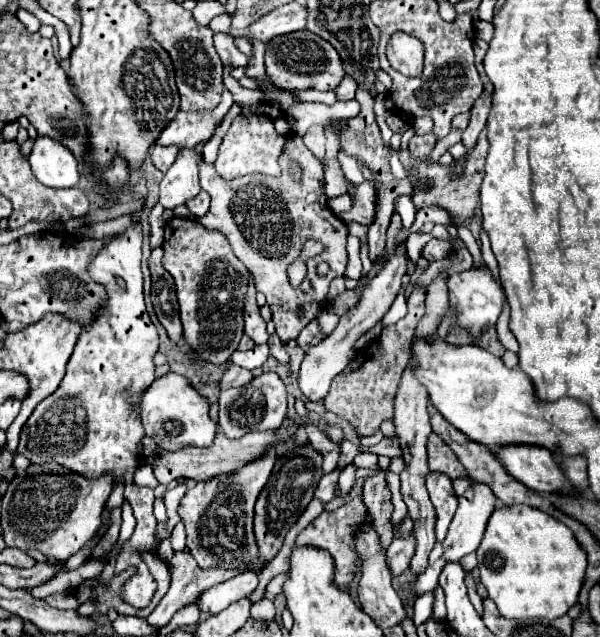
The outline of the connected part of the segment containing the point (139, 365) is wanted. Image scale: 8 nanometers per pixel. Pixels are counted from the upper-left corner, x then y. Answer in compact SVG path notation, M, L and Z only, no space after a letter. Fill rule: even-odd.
M144 207L134 209L132 225L110 237L110 241L90 263L90 277L106 289L108 301L96 311L94 321L82 329L60 387L34 409L22 429L18 445L18 453L30 463L56 461L62 467L90 479L104 473L124 479L124 497L134 509L136 529L134 535L122 545L116 559L116 575L128 567L136 567L134 587L120 589L120 597L136 609L148 607L156 593L156 581L140 557L144 551L156 551L156 517L152 513L154 491L132 483L132 475L140 459L136 445L146 435L140 425L140 413L136 413L136 401L140 401L140 393L144 393L144 389L156 379L154 355L158 351L158 333L146 313L142 297L142 211ZM116 279L122 279L124 287L120 287Z

